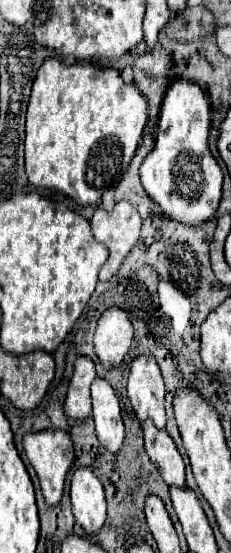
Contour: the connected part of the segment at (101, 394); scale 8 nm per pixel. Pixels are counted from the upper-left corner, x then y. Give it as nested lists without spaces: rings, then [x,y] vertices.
[[[97,375],[91,383],[91,399],[97,437],[105,449],[117,453],[125,437],[125,427],[121,421],[121,407],[115,389],[109,385],[107,379]]]

